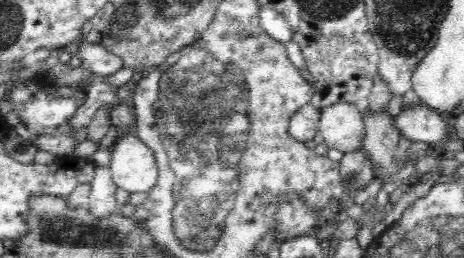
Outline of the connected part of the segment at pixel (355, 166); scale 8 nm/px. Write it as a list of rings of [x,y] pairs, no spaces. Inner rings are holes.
[[[364,150],[344,153],[340,163],[341,185],[356,195],[374,180],[374,167]]]

